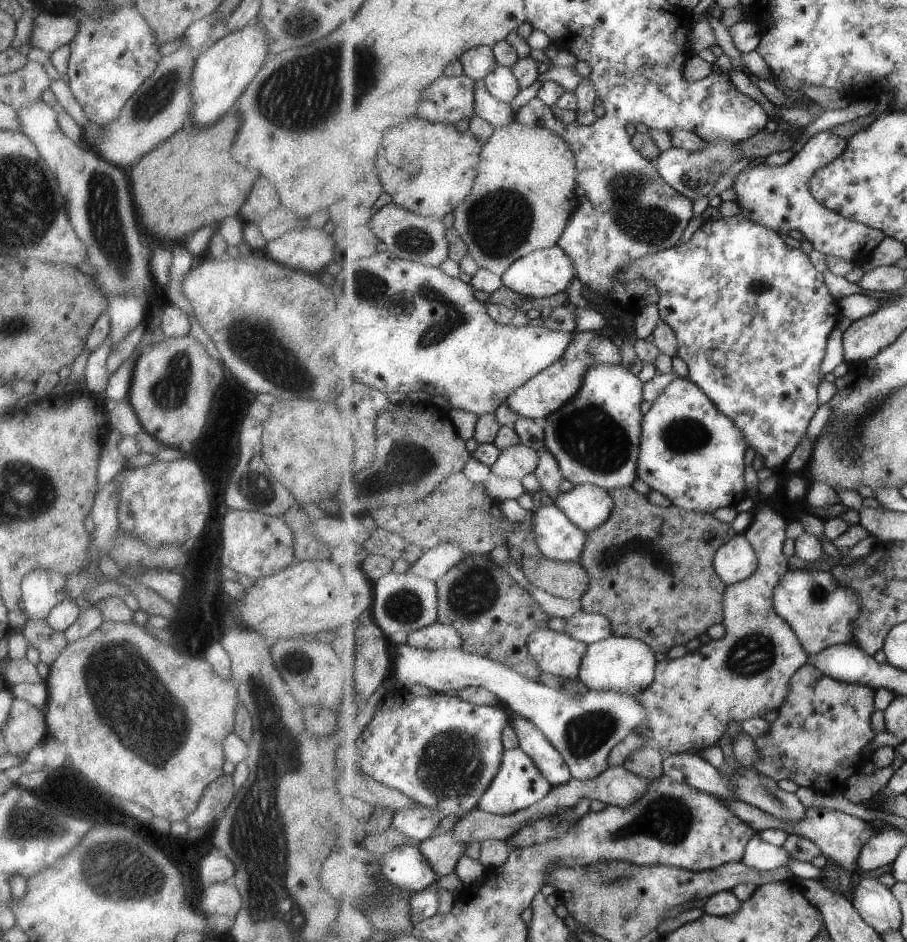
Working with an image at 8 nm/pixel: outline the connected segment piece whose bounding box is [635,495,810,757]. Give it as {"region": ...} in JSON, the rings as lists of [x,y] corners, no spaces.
{"region":[[[760,495],[754,498],[753,520],[745,530],[745,536],[758,554],[758,570],[749,578],[728,585],[724,594],[724,635],[701,644],[697,650],[688,651],[679,659],[659,661],[654,683],[635,697],[648,712],[646,721],[642,722],[635,734],[644,737],[652,747],[659,746],[665,757],[687,751],[693,753],[707,746],[717,745],[725,736],[729,722],[741,724],[746,720],[765,716],[771,710],[779,711],[786,703],[791,677],[805,663],[809,663],[810,655],[802,640],[794,628],[775,610],[775,587],[790,570],[787,554],[783,552],[789,522],[783,520],[769,505],[770,502],[766,503],[765,498]]]}

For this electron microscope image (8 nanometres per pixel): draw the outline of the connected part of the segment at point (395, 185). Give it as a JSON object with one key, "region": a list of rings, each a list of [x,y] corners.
{"region":[[[417,116],[407,119],[403,124],[391,128],[379,147],[375,171],[382,180],[385,199],[417,214],[442,219],[449,212],[455,212],[459,204],[471,194],[475,179],[478,178],[484,146],[485,143],[470,128],[460,132],[455,123],[433,122]]]}

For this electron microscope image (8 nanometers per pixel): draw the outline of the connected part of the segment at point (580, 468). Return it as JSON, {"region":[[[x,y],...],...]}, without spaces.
{"region":[[[622,364],[593,365],[578,394],[546,418],[546,447],[559,461],[564,478],[573,485],[592,484],[608,491],[631,488],[639,479],[642,426],[646,415],[643,402],[643,382],[634,372]]]}

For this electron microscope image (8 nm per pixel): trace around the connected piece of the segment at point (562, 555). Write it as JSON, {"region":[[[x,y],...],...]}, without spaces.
{"region":[[[552,503],[537,510],[534,532],[538,547],[549,557],[563,562],[579,562],[586,550],[588,533],[576,525],[563,509]]]}

